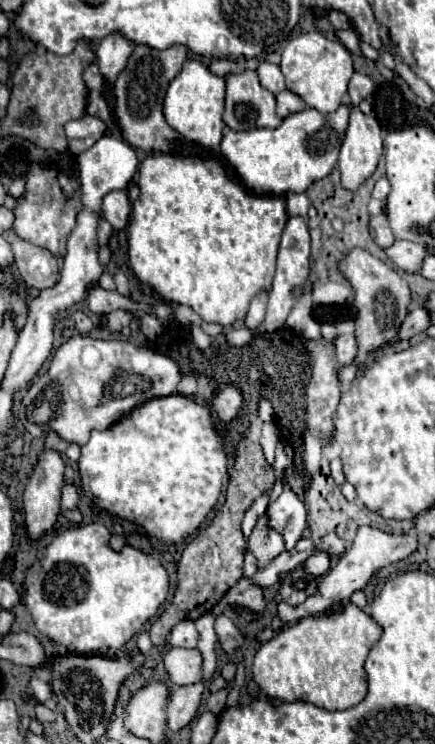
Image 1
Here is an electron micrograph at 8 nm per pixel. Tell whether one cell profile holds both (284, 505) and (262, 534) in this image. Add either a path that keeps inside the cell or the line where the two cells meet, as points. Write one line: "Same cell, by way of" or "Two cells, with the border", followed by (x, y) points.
Two cells, with the border (267, 515), (269, 526), (271, 528), (274, 528), (277, 532), (279, 532), (279, 534), (281, 534), (282, 539), (285, 542), (285, 551)

